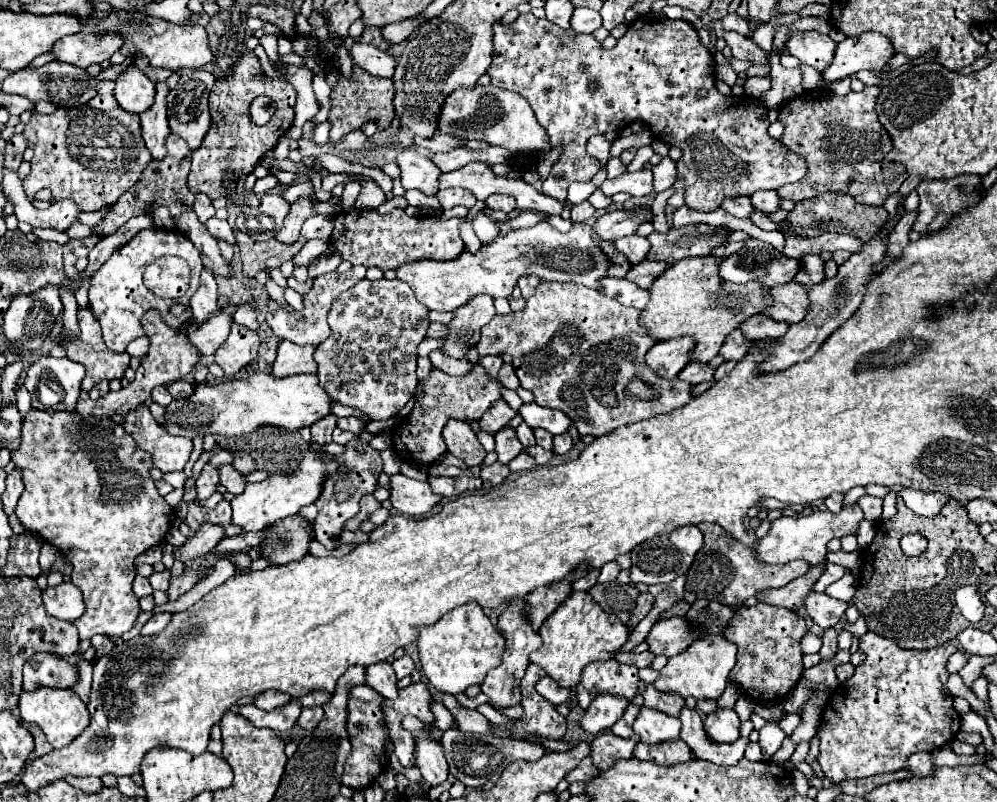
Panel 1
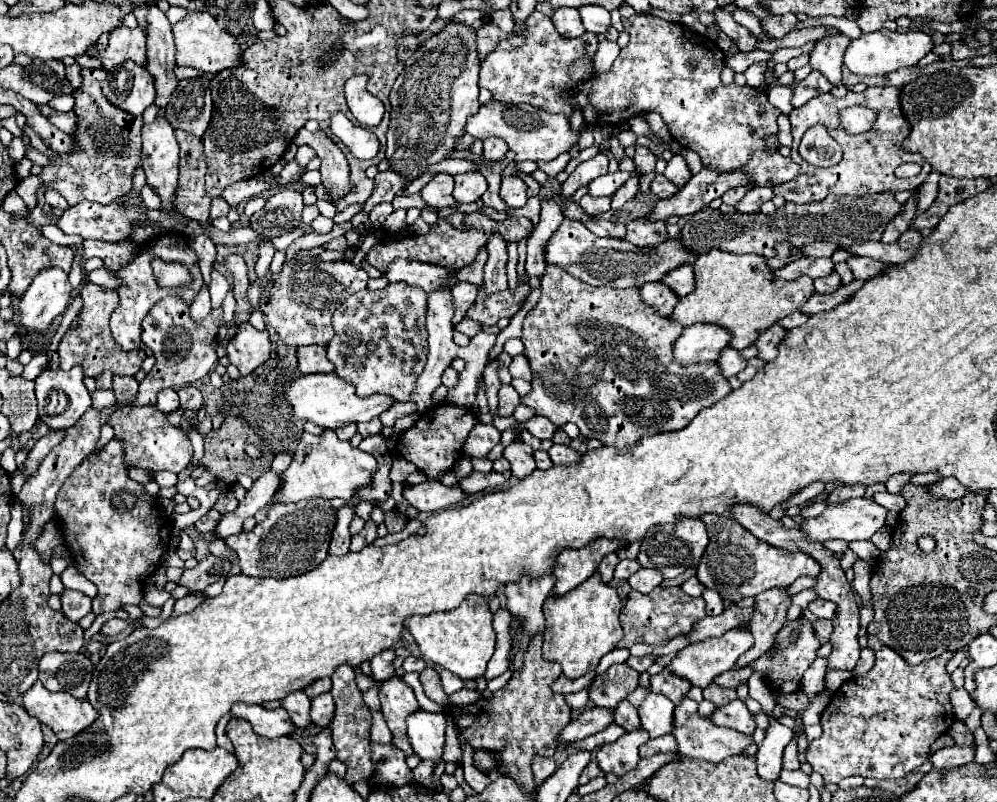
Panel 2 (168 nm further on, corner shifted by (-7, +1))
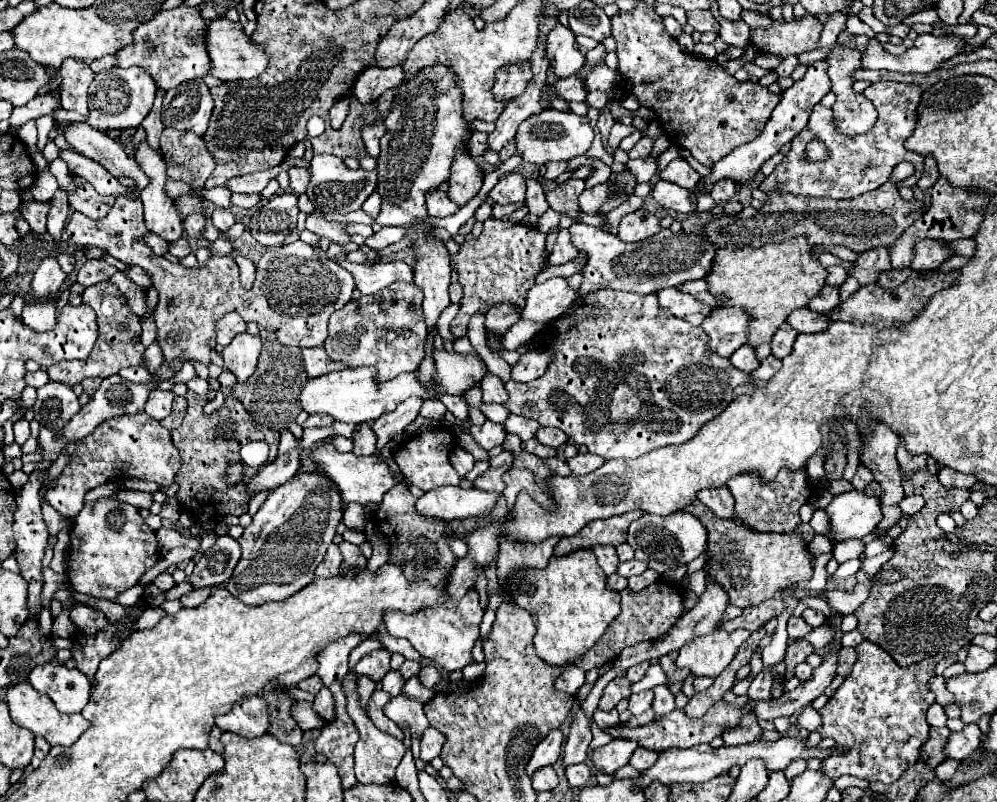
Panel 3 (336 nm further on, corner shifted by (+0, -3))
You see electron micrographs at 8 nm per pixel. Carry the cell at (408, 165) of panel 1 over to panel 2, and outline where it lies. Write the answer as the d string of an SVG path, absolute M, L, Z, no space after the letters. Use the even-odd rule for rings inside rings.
M438 173L422 187L420 195L428 205L436 209L454 207L456 201L452 199L452 187L454 187L454 177L448 173Z

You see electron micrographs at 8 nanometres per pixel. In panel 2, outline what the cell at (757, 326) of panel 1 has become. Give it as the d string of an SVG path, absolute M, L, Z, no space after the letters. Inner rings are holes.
M796 311L796 313L792 313L792 315L784 317L784 319L780 319L778 325L782 325L784 329L790 329L790 327L798 327L800 323L806 323L806 321L808 321L808 317L804 317L800 311Z

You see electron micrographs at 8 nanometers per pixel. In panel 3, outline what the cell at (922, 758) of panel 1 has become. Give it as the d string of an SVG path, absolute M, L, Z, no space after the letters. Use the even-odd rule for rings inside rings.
M969 723L963 727L963 731L949 735L947 755L951 759L963 761L975 753L979 743L981 743L981 729L977 727L977 723Z

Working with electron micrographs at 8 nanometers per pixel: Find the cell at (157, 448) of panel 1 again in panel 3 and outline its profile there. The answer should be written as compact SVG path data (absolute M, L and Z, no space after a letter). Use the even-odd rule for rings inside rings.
M145 413L107 419L85 439L67 443L61 453L69 455L69 463L57 477L55 485L45 493L45 497L49 505L53 505L65 517L75 517L83 507L85 493L97 485L127 477L153 481L157 485L171 485L181 467L181 459L171 441L171 433Z

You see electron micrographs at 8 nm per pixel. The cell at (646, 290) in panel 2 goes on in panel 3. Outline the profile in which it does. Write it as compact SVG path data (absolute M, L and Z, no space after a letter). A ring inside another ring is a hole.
M669 287L665 291L657 291L661 307L673 311L673 315L689 321L691 325L701 325L703 319L713 311L713 307L701 303L693 295L681 293L677 287Z

